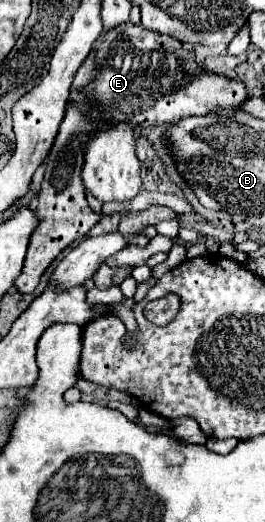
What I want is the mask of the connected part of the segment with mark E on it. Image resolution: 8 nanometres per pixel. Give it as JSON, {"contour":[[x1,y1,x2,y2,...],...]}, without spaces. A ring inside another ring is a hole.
{"contour":[[130,23,114,27,94,43,94,53,98,75,94,83,80,87,80,93,86,95,84,101,70,103,66,107,64,121,48,155,48,165,36,205,38,227,30,235,24,269,16,279,16,289,20,293,34,291,46,267,68,245,72,245,76,239,86,237,88,231,100,221,100,215,96,215,88,207,86,189,80,179,82,155,94,131,98,131,102,125,118,123,162,127,182,117,206,115,216,109,240,111,244,101,248,99,248,89,242,81,206,73,206,69,196,61,190,45,176,41,174,37,148,31,142,25]]}

